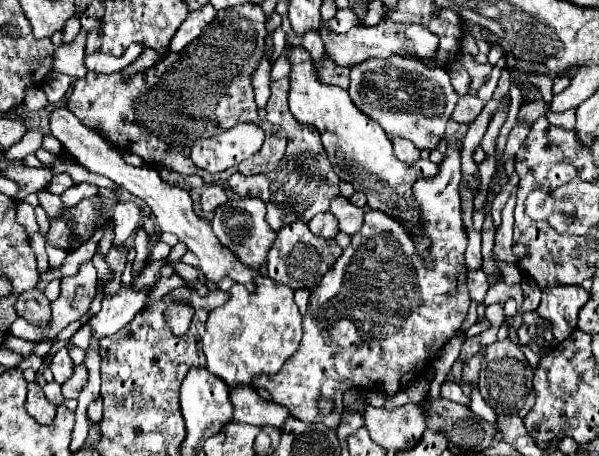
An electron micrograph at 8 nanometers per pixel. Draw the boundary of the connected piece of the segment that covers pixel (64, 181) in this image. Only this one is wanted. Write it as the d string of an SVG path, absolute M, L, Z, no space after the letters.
M61 173L61 175L53 175L53 181L49 183L49 189L51 189L51 193L61 195L61 193L67 191L71 185L73 185L73 179L69 177L69 173Z

